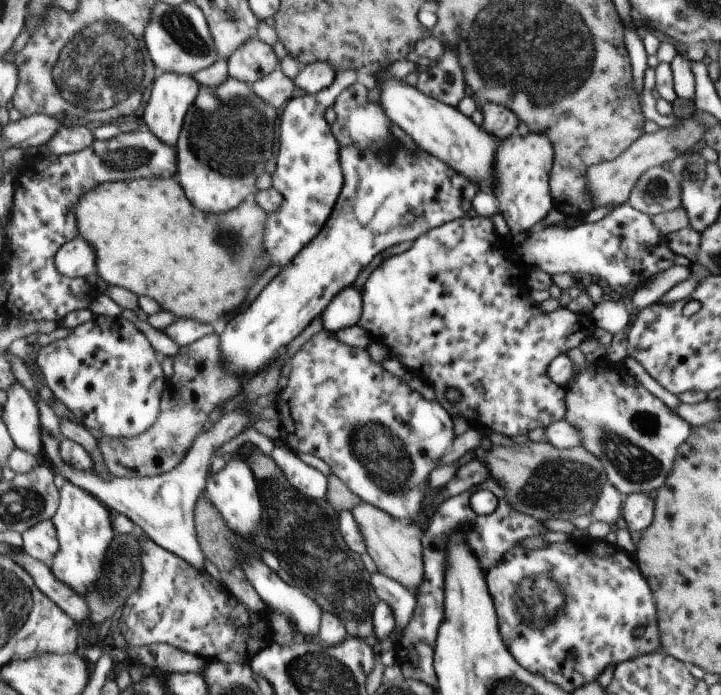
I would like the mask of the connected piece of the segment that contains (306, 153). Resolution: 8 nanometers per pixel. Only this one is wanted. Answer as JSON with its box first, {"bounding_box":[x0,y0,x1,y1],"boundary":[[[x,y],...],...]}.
{"bounding_box":[262,69,357,270],"boundary":[[[347,69],[338,70],[335,73],[333,82],[327,88],[311,94],[295,93],[285,104],[280,116],[279,128],[277,129],[279,132],[279,150],[277,158],[275,158],[275,169],[270,176],[273,188],[281,193],[282,201],[279,208],[267,213],[264,238],[262,240],[270,264],[278,264],[280,270],[291,259],[297,258],[298,252],[307,246],[310,240],[313,240],[314,236],[321,230],[339,196],[341,186],[343,186],[337,142],[334,136],[331,136],[332,132],[329,132],[327,122],[323,120],[323,110],[327,106],[332,106],[341,92],[357,82],[357,72],[353,69]]]}

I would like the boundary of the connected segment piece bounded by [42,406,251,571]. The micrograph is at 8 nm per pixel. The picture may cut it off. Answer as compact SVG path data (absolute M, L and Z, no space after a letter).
M239 406L239 408L223 415L208 431L201 432L183 462L178 467L171 469L171 472L152 477L135 477L134 479L117 477L105 480L104 477L92 470L79 470L67 464L60 457L59 438L47 436L43 431L42 435L44 455L52 461L56 473L60 473L73 484L95 495L108 506L109 510L115 510L119 515L128 516L138 526L141 533L147 534L163 548L169 549L177 556L183 557L195 568L204 571L206 556L198 539L193 510L199 502L199 496L202 496L206 488L210 477L211 462L217 455L219 448L225 442L233 440L237 434L241 434L249 426L251 426L251 420L248 409L246 406L243 409Z

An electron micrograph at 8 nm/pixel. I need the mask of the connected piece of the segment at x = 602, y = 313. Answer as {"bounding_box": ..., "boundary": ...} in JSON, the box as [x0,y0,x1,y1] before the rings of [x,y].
{"bounding_box":[590,298,629,335],"boundary":[[[605,298],[605,300],[594,305],[590,318],[595,327],[603,328],[613,335],[627,326],[629,312],[627,300]]]}

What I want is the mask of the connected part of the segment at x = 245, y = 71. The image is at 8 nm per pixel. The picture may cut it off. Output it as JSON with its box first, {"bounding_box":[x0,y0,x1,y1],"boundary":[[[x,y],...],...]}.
{"bounding_box":[227,36,279,84],"boundary":[[[257,36],[242,44],[227,61],[230,76],[249,84],[279,66],[278,56],[272,46]]]}

